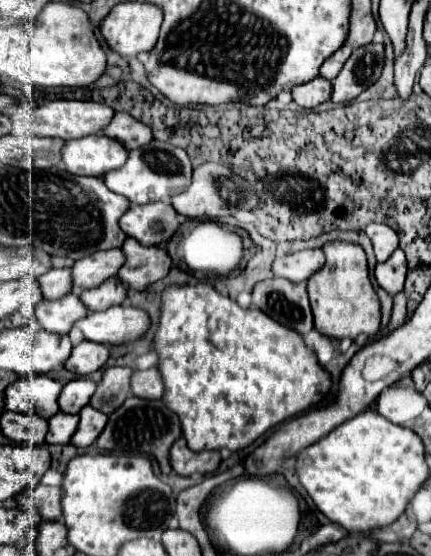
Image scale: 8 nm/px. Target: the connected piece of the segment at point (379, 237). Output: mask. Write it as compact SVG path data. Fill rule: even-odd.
M370 223L364 231L374 245L374 253L376 253L378 261L386 261L398 249L398 235L392 227L380 225L380 223Z

